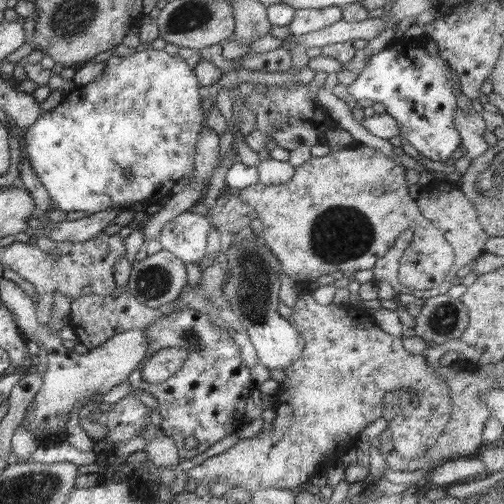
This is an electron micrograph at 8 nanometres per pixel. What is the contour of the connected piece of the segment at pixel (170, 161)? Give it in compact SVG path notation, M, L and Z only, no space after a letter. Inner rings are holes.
M151 45L146 50L136 51L128 56L112 55L105 61L104 72L94 82L66 92L66 96L58 106L42 113L34 121L34 124L31 124L24 132L25 143L22 146L22 151L25 152L32 170L36 172L49 192L51 202L62 212L68 213L73 210L74 212L86 212L86 214L91 215L108 208L128 206L131 209L134 204L143 204L143 206L148 207L150 204L160 203L164 196L170 196L195 170L194 153L197 150L199 132L205 128L207 112L200 105L203 99L200 97L200 84L196 79L194 69L191 69L188 63L180 58L180 55L172 56L164 49L154 49Z

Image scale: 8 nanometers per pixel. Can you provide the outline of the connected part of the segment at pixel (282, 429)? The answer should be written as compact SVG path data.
M299 294L292 311L294 313L289 322L298 329L306 345L302 359L285 370L285 381L279 384L279 389L272 396L278 415L273 422L275 429L272 432L262 430L255 437L240 439L228 450L212 458L208 457L200 465L186 471L197 485L209 482L211 486L222 482L228 484L230 489L235 486L245 488L249 494L268 487L295 491L303 489L332 452L344 454L368 424L382 418L386 399L402 388L419 390L424 399L422 432L416 432L416 438L406 438L406 448L398 452L405 459L421 457L443 434L451 420L454 404L451 402L451 390L447 383L433 372L424 354L413 355L407 352L402 339L378 328L367 310L352 304L333 303L322 306L312 298L312 294Z

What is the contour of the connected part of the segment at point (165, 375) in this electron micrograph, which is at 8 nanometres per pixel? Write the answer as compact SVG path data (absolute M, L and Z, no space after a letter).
M164 348L154 354L141 368L142 378L150 384L158 384L177 374L186 361L184 348Z

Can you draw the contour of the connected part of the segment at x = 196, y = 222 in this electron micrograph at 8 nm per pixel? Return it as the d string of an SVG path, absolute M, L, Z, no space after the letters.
M192 210L183 212L162 227L160 244L184 264L198 263L208 254L206 242L210 225L204 215Z

